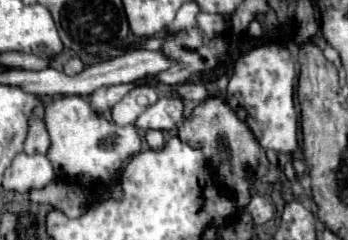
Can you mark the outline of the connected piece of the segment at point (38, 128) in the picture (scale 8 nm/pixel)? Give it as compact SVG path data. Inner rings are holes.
M39 109L30 117L30 131L28 131L28 137L26 137L26 143L24 143L24 151L28 155L32 153L46 153L50 147L50 137L48 137L48 131L46 131L46 125L43 121L43 109Z

